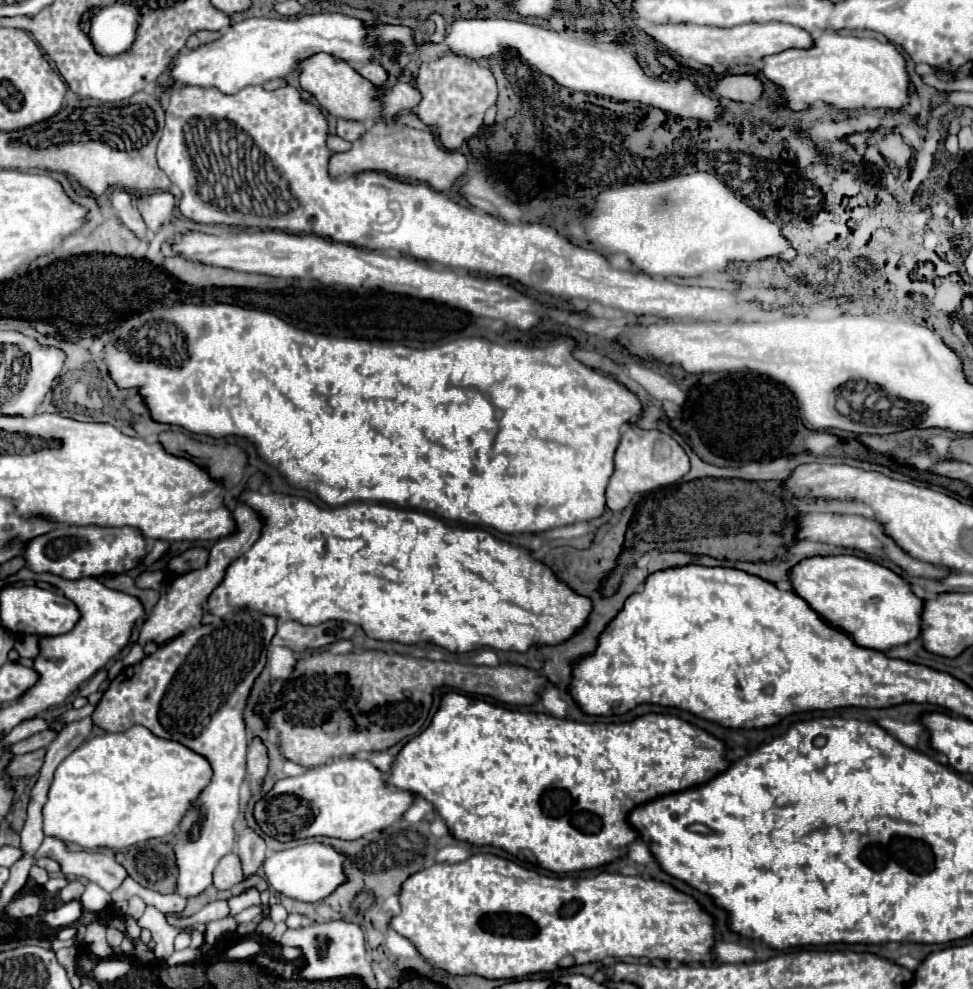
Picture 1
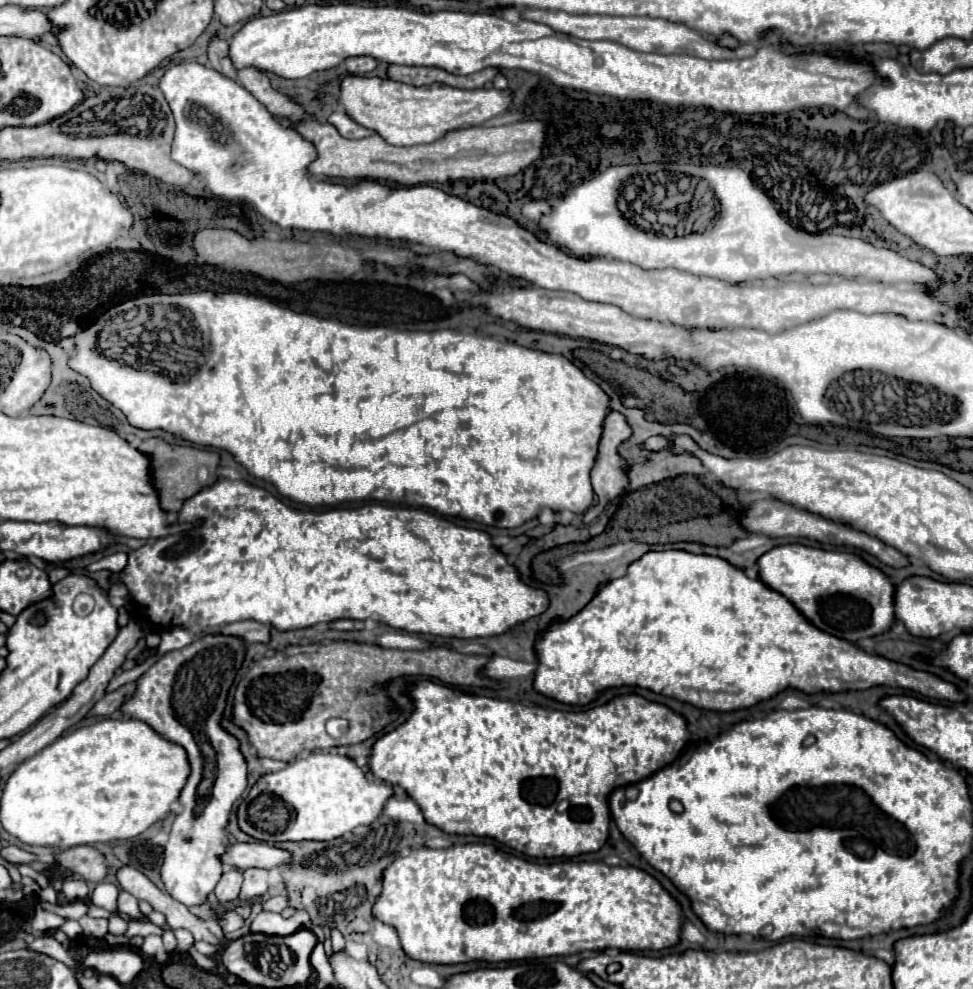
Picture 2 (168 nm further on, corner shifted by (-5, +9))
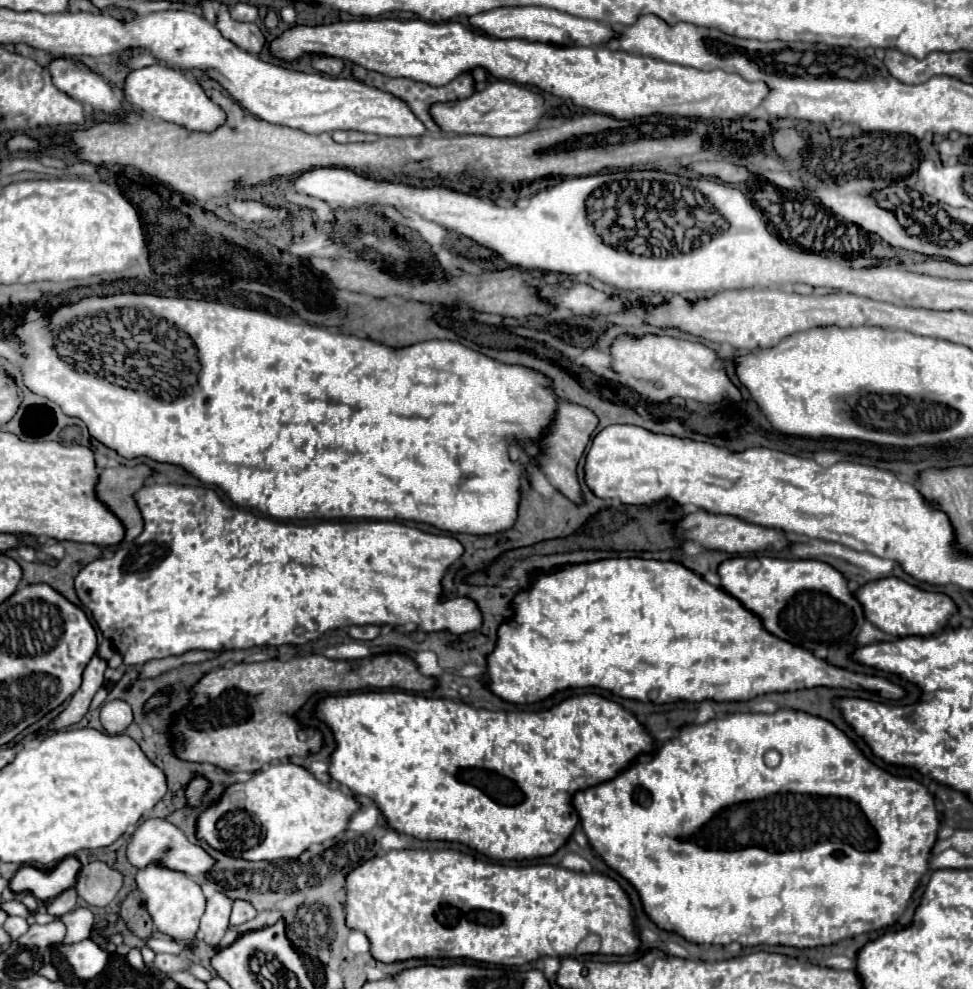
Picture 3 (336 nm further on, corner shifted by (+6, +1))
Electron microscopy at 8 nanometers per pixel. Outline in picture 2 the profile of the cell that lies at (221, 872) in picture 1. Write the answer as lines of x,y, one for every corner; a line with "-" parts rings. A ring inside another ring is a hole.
230,869
228,873
222,875
220,883
214,889
216,901
220,905
228,905
230,901
236,901
240,895
240,885
242,885
242,873
238,869

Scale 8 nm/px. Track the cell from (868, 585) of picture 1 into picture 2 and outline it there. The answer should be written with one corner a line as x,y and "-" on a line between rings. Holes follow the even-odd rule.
778,545
758,557
758,579
786,597
816,629
846,641
880,635
894,623
894,585
876,567
852,553
804,545

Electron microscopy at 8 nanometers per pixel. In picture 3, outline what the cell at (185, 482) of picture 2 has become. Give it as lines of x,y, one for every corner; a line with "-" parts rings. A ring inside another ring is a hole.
139,463
135,467
127,467
127,465
107,467
99,473
97,495
101,497
101,501
105,501
105,505
109,505
109,509
113,509
113,513
117,513
117,517
121,517
127,529
125,541
121,545
115,545
113,549
121,549
137,535
141,535
145,521
135,501
135,493
143,489
153,475
155,471
145,463

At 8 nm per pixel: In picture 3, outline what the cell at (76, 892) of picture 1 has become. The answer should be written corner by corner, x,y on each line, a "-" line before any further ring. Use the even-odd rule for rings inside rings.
67,889
65,893
57,895
55,899
51,899
47,903
47,913
55,915
55,917
61,917
61,915
73,911
75,905
77,905
77,893
75,893
75,889

